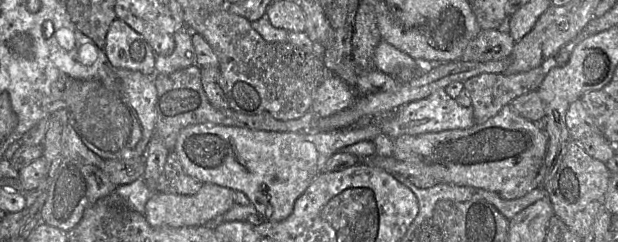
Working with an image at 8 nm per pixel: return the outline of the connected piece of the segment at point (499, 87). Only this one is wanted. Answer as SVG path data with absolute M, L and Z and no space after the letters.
M554 58L545 60L540 66L517 74L507 75L505 73L483 73L466 80L464 90L471 98L473 116L476 124L483 123L487 119L495 116L504 106L510 104L515 98L533 91L537 91L548 72L556 67L557 62Z

